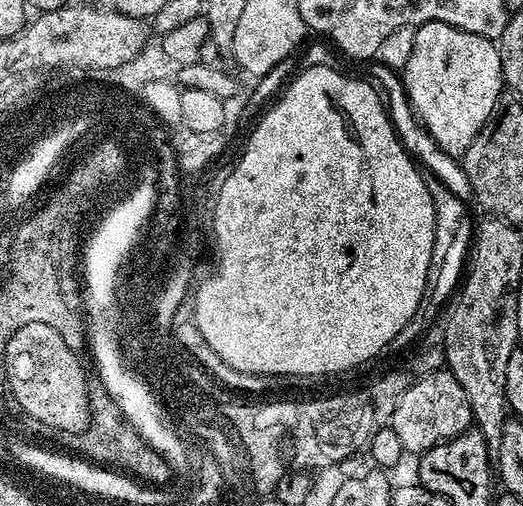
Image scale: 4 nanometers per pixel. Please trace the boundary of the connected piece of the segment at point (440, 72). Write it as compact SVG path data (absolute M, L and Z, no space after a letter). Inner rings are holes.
M441 22L416 27L414 52L402 71L404 90L430 137L444 154L456 160L474 144L482 124L494 112L505 89L499 45L493 39ZM501 90L501 91L500 91Z

